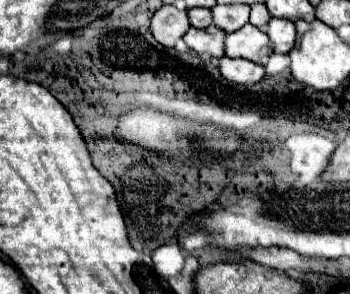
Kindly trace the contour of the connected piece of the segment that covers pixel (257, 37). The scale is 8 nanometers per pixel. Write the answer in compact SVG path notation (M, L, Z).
M247 23L245 27L227 35L225 55L227 57L243 57L253 63L267 65L269 55L271 55L269 37L261 29Z

